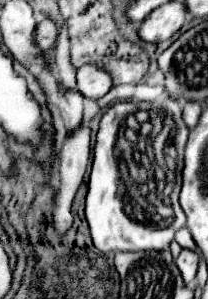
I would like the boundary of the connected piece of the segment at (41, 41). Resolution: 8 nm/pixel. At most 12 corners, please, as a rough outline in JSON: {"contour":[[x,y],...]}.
{"contour":[[41,19],[35,27],[35,45],[51,49],[57,39],[55,23]]}

